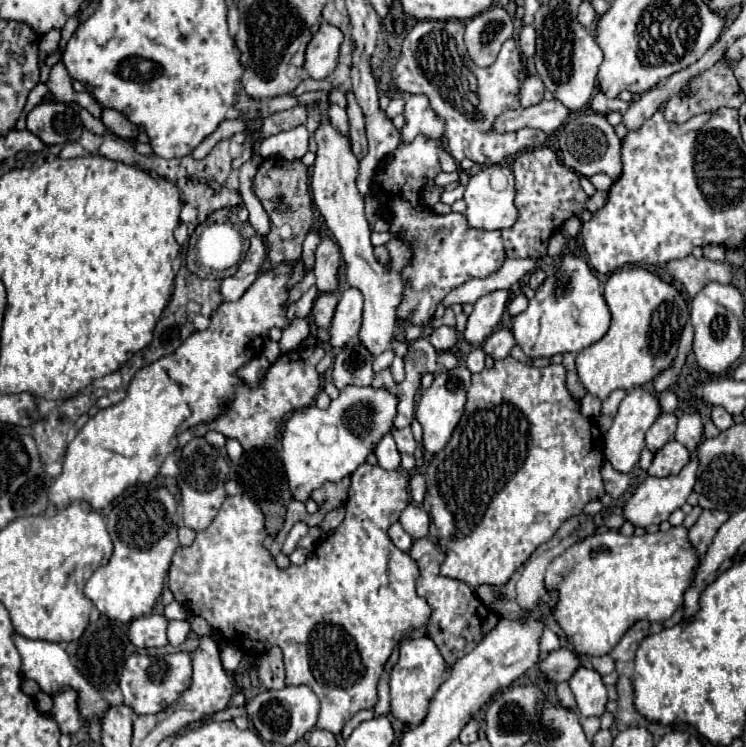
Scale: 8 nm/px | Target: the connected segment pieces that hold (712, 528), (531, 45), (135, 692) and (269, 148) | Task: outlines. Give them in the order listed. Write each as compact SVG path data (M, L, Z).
M702 511L700 519L696 521L696 525L690 529L690 541L692 545L698 549L698 555L702 559L702 555L706 553L708 545L712 543L712 537L716 535L718 527L728 519L728 513L722 511Z
M524 27L520 37L518 37L518 45L522 49L522 53L526 57L534 57L534 51L536 51L536 37L534 37L534 29L532 27Z
M132 653L126 659L124 671L120 675L120 691L124 695L124 705L134 709L134 713L138 715L164 711L186 689L186 667L192 667L188 653L168 653L160 655L158 659L150 655Z
M304 125L290 129L290 131L280 131L278 135L265 138L260 147L257 147L257 152L266 159L272 155L278 155L282 159L294 161L300 159L306 151L308 151L308 139L310 133Z

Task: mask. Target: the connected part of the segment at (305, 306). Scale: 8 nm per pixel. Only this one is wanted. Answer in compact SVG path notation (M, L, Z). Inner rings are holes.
M312 287L306 295L302 295L302 299L298 299L296 303L292 303L290 307L288 307L288 319L292 321L292 319L296 319L296 317L308 317L308 313L310 313L310 309L312 309L312 303L314 303L314 299L318 297L318 291L316 291L316 287Z

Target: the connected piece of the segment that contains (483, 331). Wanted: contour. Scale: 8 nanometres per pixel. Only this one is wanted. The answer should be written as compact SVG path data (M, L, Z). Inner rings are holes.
M492 291L480 297L474 303L474 311L466 321L466 329L462 333L464 341L470 345L482 345L486 337L494 331L494 327L500 323L508 299L510 299L508 291Z

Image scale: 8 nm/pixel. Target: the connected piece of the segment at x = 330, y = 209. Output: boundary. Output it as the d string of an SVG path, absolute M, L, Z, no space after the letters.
M322 117L320 127L314 131L314 139L318 143L318 149L316 161L312 165L312 199L320 215L324 217L332 237L340 245L348 285L360 289L364 295L364 321L360 327L360 343L370 351L372 357L378 357L390 347L394 339L396 307L400 305L400 295L404 295L404 281L400 279L400 271L410 263L412 251L406 243L402 243L402 249L398 251L398 271L388 271L374 259L370 225L364 215L364 197L356 189L358 159L350 149L350 141L348 137L342 137L326 117Z

